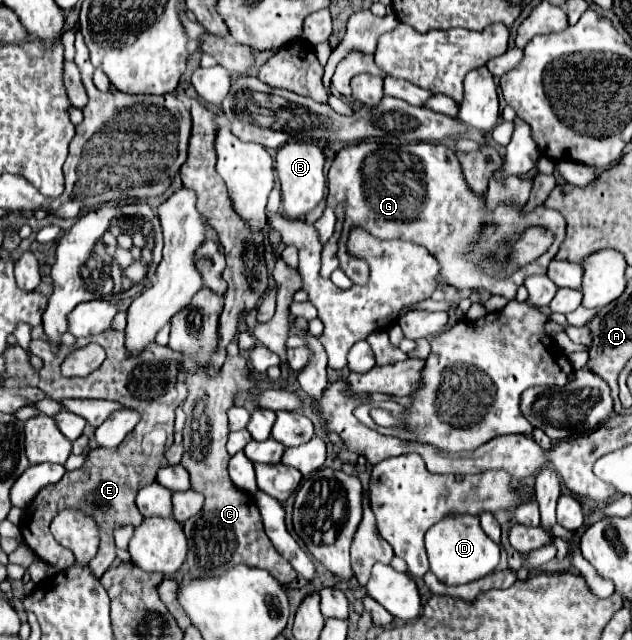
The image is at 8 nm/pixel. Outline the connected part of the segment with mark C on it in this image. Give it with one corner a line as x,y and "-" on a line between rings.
243,356
227,358
225,366
221,368
221,374
217,374
217,378
209,378
209,380
211,382
205,382
205,378
189,378
189,398
185,398
185,402
183,402
187,422
185,422
185,428
183,428
183,448
185,448
185,452
183,452
183,458
181,458
181,466
191,474
191,488
205,496
203,510
183,524
183,532
189,540
189,554
187,554
189,574
193,578
195,576
213,576
213,574
223,574
231,566
245,564
245,566
253,566
253,568
263,568
275,580
279,580
281,584
289,584
297,578
297,572
273,548
271,540
263,532
263,524
261,524
259,510
255,506
255,498
251,494
243,492
243,490
237,490
233,486
229,474
227,474
227,462
231,458
227,448
225,448
227,434
229,434
227,410
233,406
233,398
239,390
243,390
243,392
253,390
253,380
249,378
249,370
247,370
247,360

